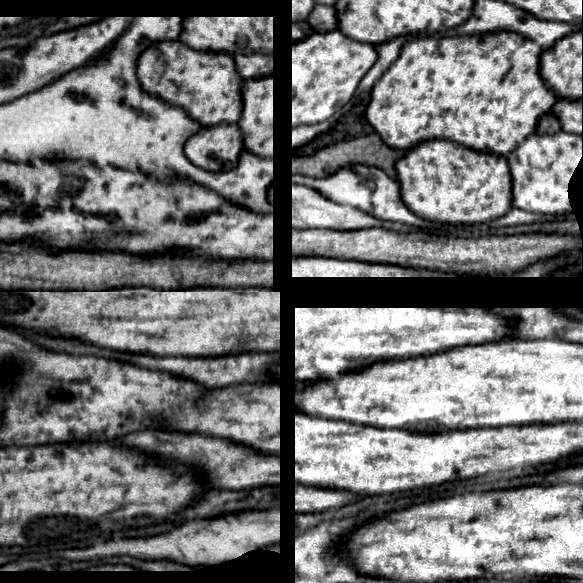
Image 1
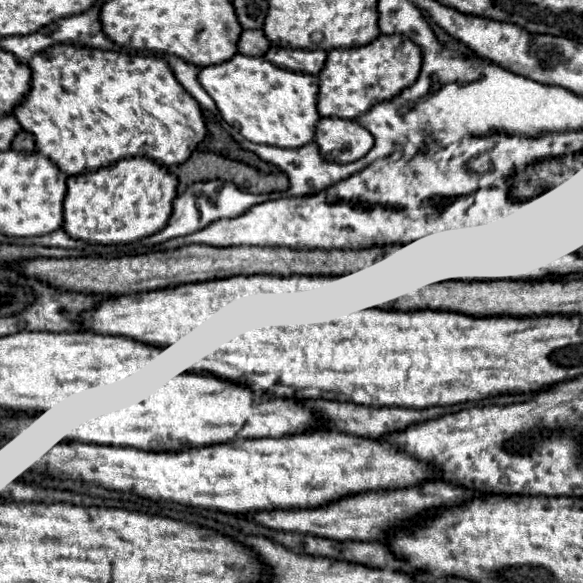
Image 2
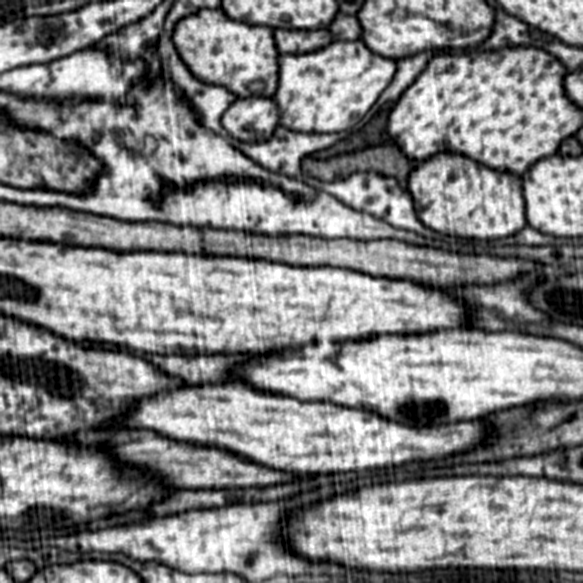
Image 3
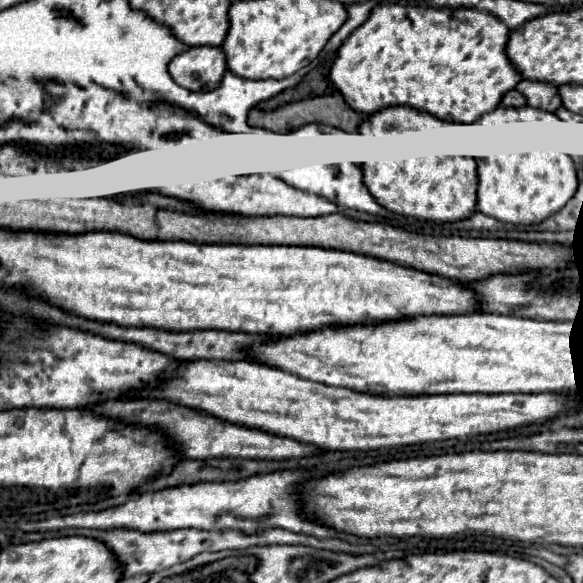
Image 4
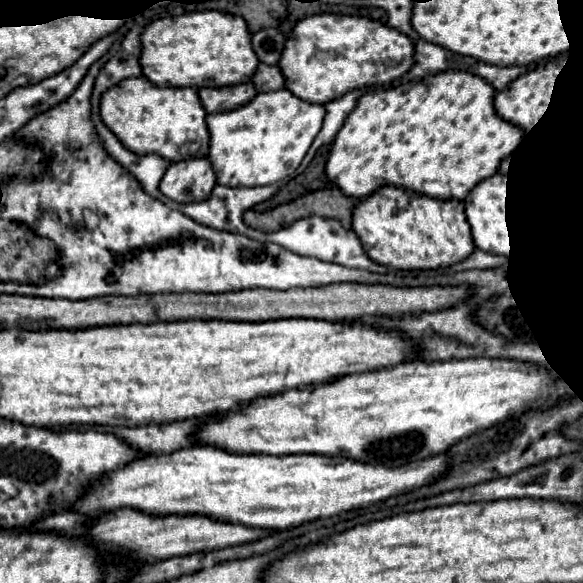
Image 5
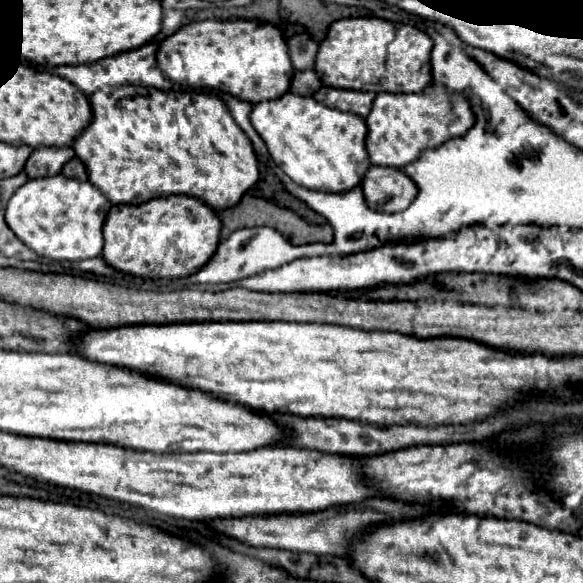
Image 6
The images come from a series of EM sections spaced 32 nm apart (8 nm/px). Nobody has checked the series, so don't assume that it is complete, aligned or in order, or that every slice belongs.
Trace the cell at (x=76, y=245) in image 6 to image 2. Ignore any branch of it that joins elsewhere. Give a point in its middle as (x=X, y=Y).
(x=23, y=194)

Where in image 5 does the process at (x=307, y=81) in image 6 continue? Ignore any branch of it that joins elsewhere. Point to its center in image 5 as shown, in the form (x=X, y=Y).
(x=266, y=79)

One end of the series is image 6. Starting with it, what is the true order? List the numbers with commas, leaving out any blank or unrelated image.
6, 4, 1, 2, 3, 5

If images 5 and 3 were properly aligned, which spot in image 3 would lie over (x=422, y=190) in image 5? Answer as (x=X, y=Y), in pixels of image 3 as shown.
(x=482, y=159)

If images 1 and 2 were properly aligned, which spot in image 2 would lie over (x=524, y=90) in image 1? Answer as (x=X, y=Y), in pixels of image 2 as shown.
(x=47, y=107)

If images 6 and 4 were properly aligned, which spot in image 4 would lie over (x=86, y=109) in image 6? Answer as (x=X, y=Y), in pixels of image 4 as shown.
(x=510, y=43)

